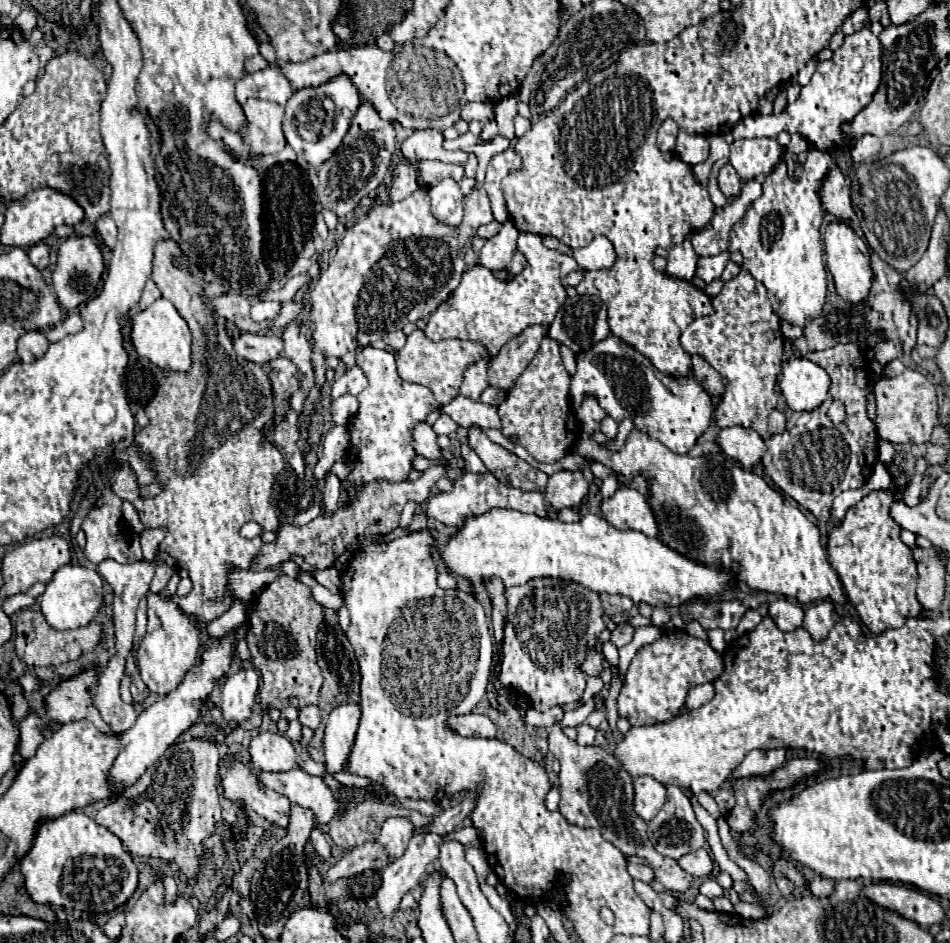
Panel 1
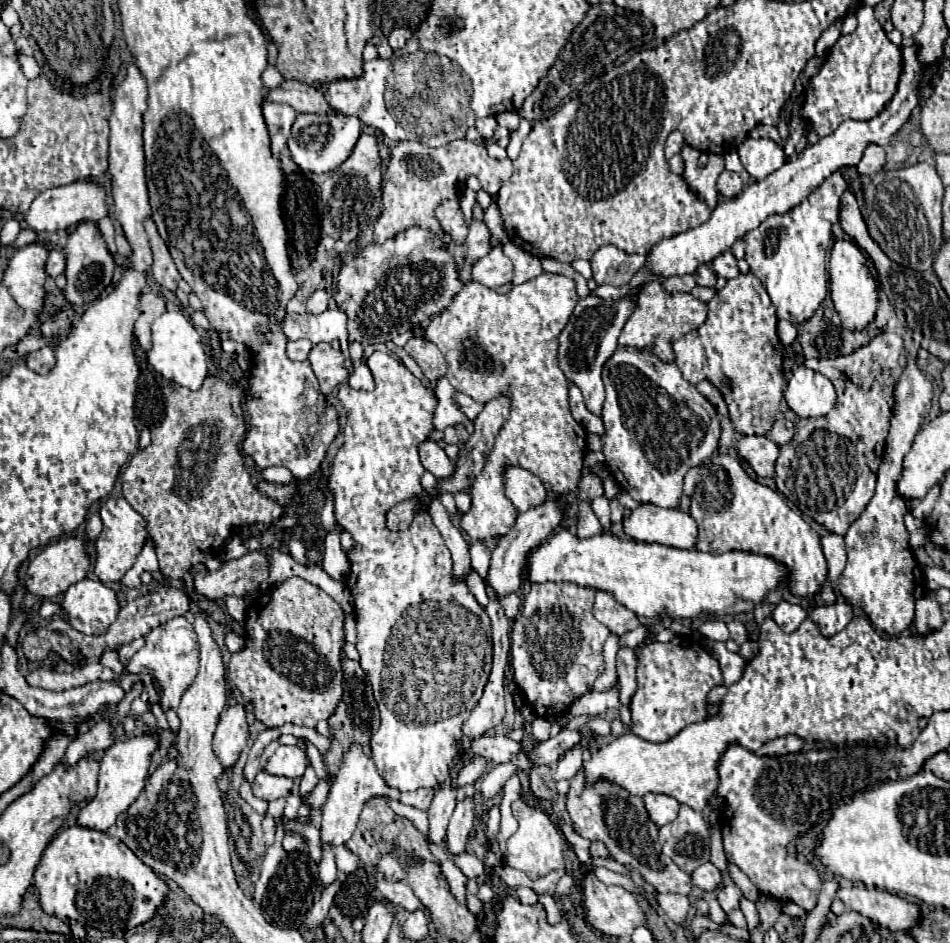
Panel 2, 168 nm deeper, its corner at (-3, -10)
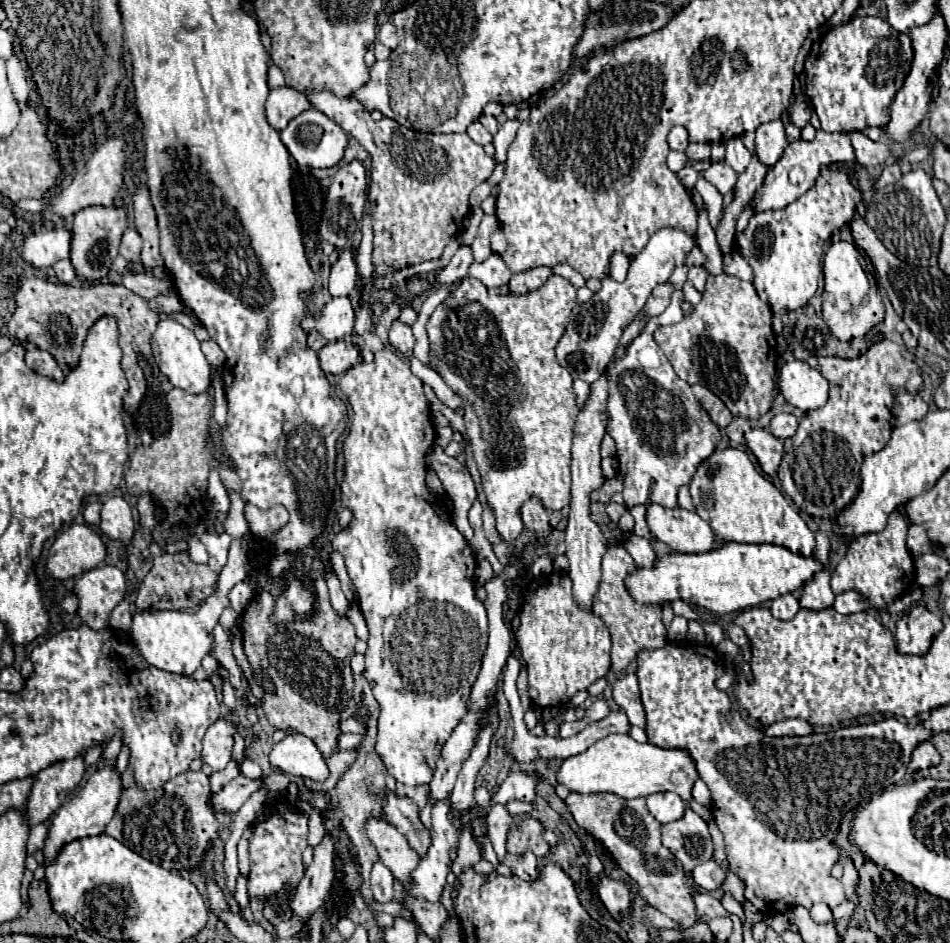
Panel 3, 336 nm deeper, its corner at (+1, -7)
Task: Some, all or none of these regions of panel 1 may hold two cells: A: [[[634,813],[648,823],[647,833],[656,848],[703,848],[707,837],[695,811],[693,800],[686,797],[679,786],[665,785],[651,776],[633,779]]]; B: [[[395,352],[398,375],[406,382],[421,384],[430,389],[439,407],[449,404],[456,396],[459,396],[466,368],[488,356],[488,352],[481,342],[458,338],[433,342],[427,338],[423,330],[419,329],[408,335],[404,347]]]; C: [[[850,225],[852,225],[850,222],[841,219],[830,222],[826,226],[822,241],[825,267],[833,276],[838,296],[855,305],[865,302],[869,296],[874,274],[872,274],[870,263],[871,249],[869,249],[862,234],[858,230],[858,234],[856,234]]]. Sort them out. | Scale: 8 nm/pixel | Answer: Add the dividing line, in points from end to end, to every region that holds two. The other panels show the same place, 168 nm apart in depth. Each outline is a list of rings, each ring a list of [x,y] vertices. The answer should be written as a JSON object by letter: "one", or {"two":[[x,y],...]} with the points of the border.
{"A":{"two":[[665,785],[664,802],[657,814],[646,822]]},"B":"one","C":"one"}

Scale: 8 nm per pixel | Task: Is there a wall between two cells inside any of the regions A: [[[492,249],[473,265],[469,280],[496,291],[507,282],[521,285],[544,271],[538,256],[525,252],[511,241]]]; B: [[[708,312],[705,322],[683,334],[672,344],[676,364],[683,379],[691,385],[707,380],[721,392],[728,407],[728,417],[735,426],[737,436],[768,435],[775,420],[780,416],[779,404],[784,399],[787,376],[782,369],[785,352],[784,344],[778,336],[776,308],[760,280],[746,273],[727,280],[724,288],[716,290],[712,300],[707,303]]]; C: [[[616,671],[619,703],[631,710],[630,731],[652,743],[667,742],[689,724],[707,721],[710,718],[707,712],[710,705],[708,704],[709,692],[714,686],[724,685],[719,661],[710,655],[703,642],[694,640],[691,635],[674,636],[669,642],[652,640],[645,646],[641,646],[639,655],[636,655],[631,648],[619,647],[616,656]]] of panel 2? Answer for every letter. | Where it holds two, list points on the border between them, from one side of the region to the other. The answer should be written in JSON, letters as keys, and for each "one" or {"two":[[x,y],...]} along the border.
{"A":{"two":[[501,244],[503,253],[512,263],[512,281]]},"B":"one","C":{"two":[[638,655],[635,667],[637,686],[630,699],[630,707]]}}

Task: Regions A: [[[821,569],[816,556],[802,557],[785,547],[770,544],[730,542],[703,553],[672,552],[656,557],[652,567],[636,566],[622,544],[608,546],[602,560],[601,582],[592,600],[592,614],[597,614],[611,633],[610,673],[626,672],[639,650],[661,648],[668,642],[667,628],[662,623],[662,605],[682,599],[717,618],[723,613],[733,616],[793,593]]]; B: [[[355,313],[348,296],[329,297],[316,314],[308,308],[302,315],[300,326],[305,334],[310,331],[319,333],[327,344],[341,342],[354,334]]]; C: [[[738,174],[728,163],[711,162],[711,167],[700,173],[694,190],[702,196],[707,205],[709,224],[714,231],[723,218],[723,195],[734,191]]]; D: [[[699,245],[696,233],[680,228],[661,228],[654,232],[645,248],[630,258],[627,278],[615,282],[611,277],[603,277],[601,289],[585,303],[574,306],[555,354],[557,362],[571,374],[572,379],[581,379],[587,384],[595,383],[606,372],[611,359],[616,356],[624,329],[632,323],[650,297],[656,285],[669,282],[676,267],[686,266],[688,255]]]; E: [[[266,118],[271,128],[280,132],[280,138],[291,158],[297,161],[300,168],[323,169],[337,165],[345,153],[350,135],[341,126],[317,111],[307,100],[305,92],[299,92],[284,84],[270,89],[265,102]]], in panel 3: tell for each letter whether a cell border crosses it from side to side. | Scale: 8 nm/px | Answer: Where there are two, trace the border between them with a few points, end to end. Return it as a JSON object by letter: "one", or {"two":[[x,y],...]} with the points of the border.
{"A":{"two":[[636,567],[623,580],[625,590],[635,601],[641,604],[661,606]]},"B":"one","C":{"two":[[700,175],[712,184],[722,195]]},"D":"one","E":{"two":[[311,107],[297,114],[279,131]]}}

